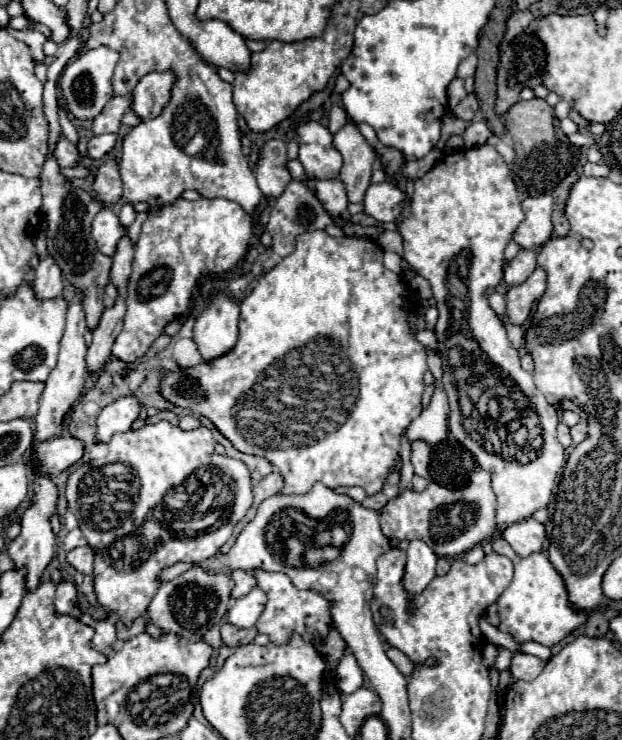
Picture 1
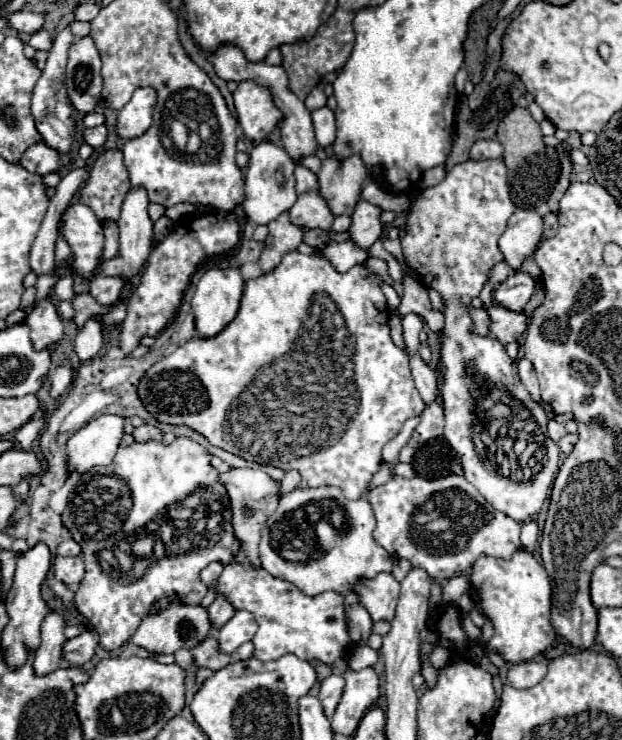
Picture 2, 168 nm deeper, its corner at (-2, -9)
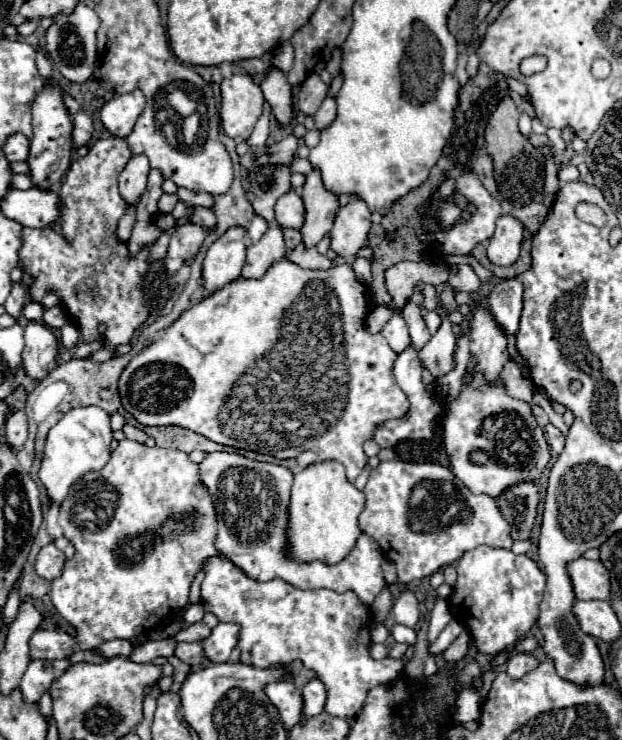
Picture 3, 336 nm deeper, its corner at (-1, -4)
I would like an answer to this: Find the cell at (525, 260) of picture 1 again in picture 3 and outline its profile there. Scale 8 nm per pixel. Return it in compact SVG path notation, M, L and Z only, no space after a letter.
M509 278L497 282L489 294L489 312L495 316L495 320L507 334L517 332L519 318L521 318L523 290L525 286L521 286L517 278Z

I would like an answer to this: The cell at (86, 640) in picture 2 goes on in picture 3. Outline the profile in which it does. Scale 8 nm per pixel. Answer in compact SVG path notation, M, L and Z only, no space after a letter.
M39 630L31 638L31 658L67 658L73 652L75 636L67 634L65 630Z

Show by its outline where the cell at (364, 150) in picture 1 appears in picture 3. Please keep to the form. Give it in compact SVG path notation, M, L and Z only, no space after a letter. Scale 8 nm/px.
M317 170L307 174L301 196L305 202L305 224L301 228L303 244L315 246L333 228L333 218L339 210L339 198L337 194L329 194L329 190L325 190Z

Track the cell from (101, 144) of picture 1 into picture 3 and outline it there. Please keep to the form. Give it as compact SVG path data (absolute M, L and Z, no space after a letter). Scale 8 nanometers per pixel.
M15 282L11 294L9 294L7 302L5 302L5 310L7 310L11 316L15 316L15 318L19 318L21 312L23 312L25 298L27 298L27 288L29 288L29 286L27 286L25 282Z

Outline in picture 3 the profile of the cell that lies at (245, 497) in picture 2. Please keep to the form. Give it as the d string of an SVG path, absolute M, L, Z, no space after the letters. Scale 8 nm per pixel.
M211 452L199 464L201 480L209 488L215 510L217 510L217 550L239 566L247 576L267 582L273 578L281 578L297 588L313 590L313 588L331 588L335 592L355 592L357 598L371 606L373 600L387 586L381 560L381 548L373 538L361 534L357 546L351 554L335 566L325 566L321 562L299 564L285 558L285 528L287 528L287 506L289 506L289 490L293 482L293 474L279 464L265 464L249 460L241 454L233 452Z

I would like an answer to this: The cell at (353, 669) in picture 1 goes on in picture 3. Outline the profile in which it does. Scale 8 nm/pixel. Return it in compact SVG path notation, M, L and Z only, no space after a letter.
M313 678L303 686L303 714L317 716L325 710L325 684L319 678Z

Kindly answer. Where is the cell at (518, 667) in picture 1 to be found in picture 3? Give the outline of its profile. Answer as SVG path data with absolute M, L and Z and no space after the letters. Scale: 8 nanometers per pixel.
M519 652L519 654L513 654L507 664L505 664L505 672L511 676L511 678L523 678L527 672L535 670L539 666L539 660L533 656L533 654L527 654L527 652Z

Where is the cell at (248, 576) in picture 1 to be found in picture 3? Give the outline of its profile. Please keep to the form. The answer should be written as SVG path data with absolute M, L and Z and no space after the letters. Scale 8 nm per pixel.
M207 612L207 614L205 614L205 618L203 618L201 622L191 624L191 626L187 626L187 628L183 628L183 630L177 634L177 638L175 638L175 640L179 640L179 642L199 642L199 640L205 640L217 624L219 624L217 616Z

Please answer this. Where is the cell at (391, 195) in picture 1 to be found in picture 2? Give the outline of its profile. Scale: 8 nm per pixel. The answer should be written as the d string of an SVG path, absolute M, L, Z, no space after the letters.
M358 201L354 211L352 211L352 223L350 223L350 241L356 243L360 249L370 249L374 241L382 237L382 223L380 223L380 213L382 209L368 203L368 201Z

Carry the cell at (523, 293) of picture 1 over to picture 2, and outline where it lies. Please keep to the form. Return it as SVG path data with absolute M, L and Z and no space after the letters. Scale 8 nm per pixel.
M496 303L486 309L490 317L490 337L500 341L502 345L508 345L512 341L518 341L518 337L526 331L526 315L514 315L514 311L506 311L504 307L498 307Z

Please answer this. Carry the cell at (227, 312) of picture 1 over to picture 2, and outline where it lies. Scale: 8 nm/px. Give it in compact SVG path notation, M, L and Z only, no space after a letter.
M212 267L204 271L192 299L198 335L206 335L206 337L216 335L218 331L222 331L222 327L226 327L226 323L230 323L230 319L234 319L234 315L238 313L240 297L242 297L242 287L244 287L244 279L238 267L226 267L226 269Z

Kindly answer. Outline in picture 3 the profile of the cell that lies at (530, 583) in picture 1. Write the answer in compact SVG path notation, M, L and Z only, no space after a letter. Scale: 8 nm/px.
M479 546L457 560L457 584L449 600L455 618L459 622L463 618L479 652L495 656L513 648L537 624L543 594L545 574L527 554Z

